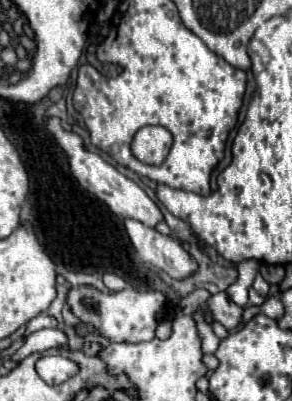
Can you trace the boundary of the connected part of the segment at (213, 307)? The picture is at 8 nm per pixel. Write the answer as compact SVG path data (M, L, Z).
M225 291L221 293L215 293L207 299L207 309L211 311L211 315L225 327L229 329L235 329L239 323L241 323L241 313L243 313L243 307L235 305Z

